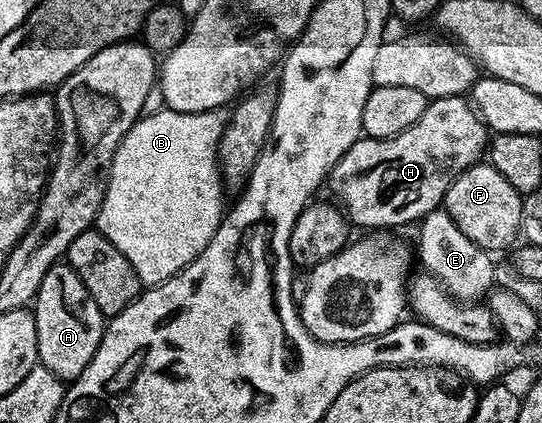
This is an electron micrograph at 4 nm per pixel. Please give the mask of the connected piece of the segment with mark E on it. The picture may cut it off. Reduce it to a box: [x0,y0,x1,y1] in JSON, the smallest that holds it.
[415,207,497,302]

